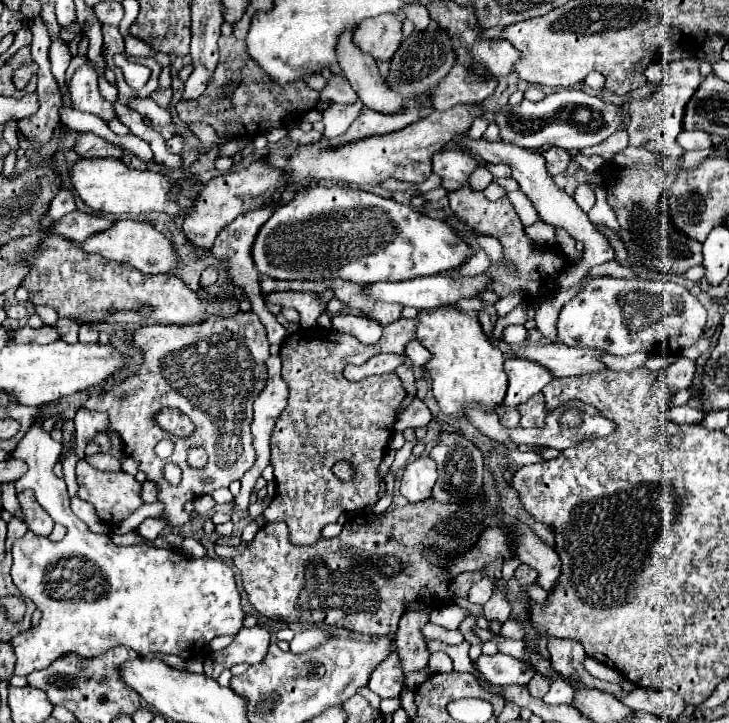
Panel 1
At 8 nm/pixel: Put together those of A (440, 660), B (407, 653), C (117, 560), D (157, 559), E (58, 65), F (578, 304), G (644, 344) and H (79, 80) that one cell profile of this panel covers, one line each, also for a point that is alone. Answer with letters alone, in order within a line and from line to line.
A
B
C D
E
F G
H

